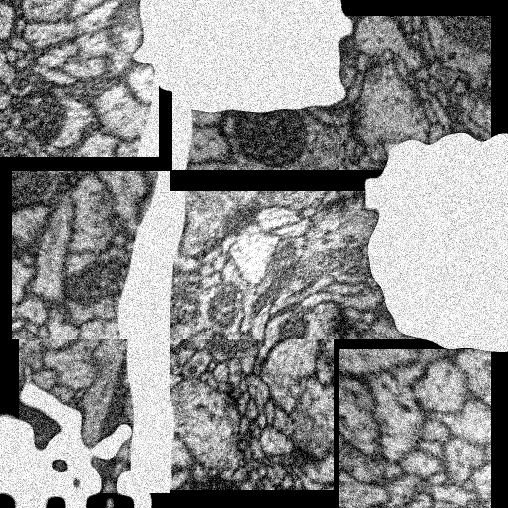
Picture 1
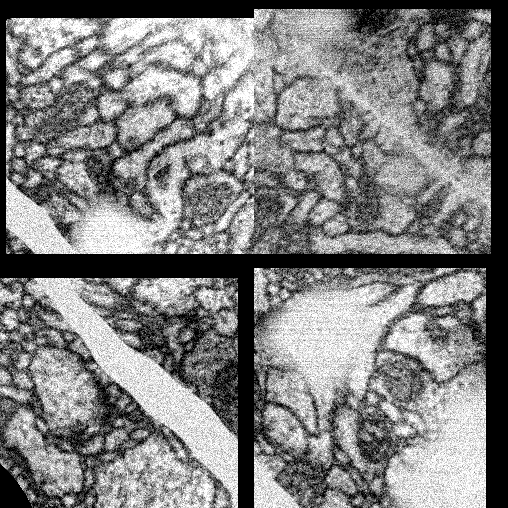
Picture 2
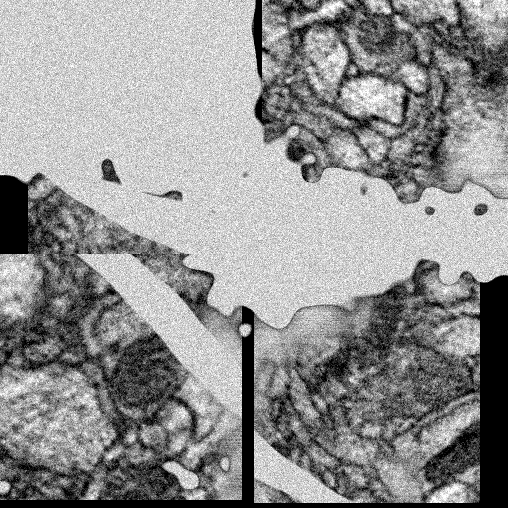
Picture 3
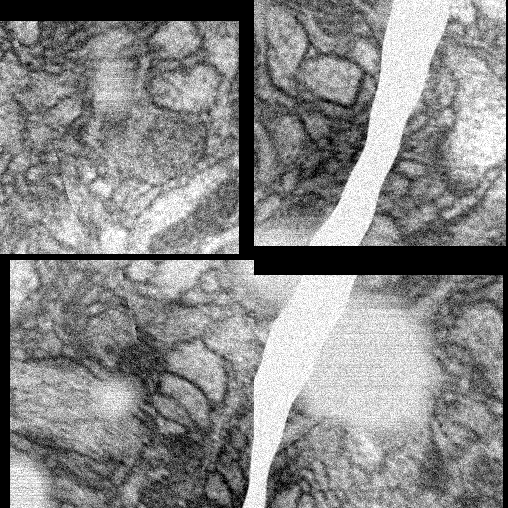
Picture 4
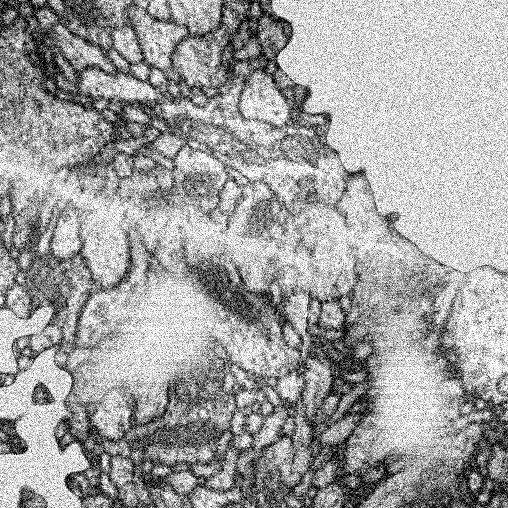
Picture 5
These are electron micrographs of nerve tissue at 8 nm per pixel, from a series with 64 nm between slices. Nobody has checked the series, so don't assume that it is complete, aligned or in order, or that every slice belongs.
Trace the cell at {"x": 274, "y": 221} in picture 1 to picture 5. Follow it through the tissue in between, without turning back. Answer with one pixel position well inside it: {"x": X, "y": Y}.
{"x": 331, "y": 316}

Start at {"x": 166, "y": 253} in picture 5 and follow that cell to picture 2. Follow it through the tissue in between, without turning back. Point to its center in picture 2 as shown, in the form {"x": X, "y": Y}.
{"x": 320, "y": 165}

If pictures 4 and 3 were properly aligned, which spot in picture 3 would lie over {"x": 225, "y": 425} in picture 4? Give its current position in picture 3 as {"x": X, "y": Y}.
{"x": 201, "y": 452}

